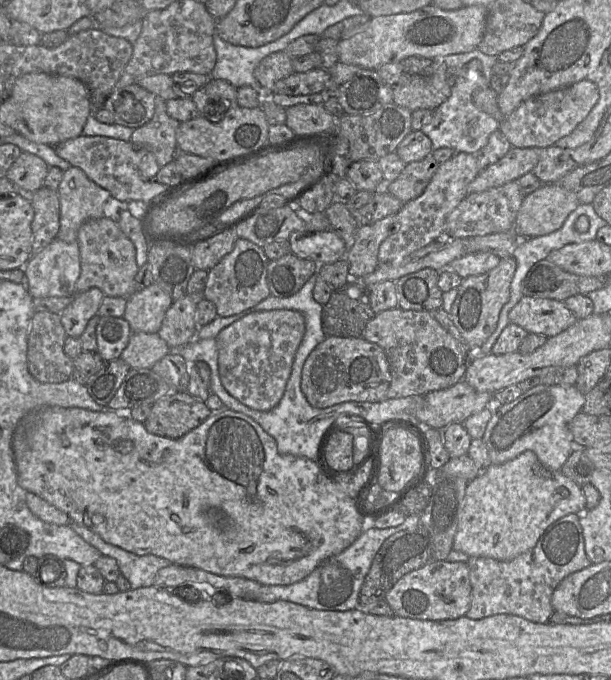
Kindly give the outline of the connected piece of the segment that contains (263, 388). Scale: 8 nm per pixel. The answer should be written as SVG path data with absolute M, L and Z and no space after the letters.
M267 310L250 313L220 331L216 337L218 372L226 391L244 405L259 411L270 411L283 397L295 354L305 334L305 318L295 310Z

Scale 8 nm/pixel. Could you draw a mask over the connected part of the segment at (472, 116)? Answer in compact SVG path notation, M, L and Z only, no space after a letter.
M478 49L433 59L441 59L447 67L452 68L456 82L451 86L449 98L434 110L431 122L424 125L421 132L429 137L433 149L452 148L456 152L475 154L486 145L490 134L499 128L497 120L479 110L473 103L473 93L476 89L489 88L491 69L498 59Z

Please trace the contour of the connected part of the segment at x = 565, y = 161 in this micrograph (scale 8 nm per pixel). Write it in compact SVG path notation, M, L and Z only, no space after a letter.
M555 145L541 149L533 173L542 184L556 183L576 167L571 150Z

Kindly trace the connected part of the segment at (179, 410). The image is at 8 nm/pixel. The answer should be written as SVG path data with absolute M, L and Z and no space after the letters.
M172 391L151 406L143 424L152 434L178 439L198 427L212 413L205 401L186 391Z

